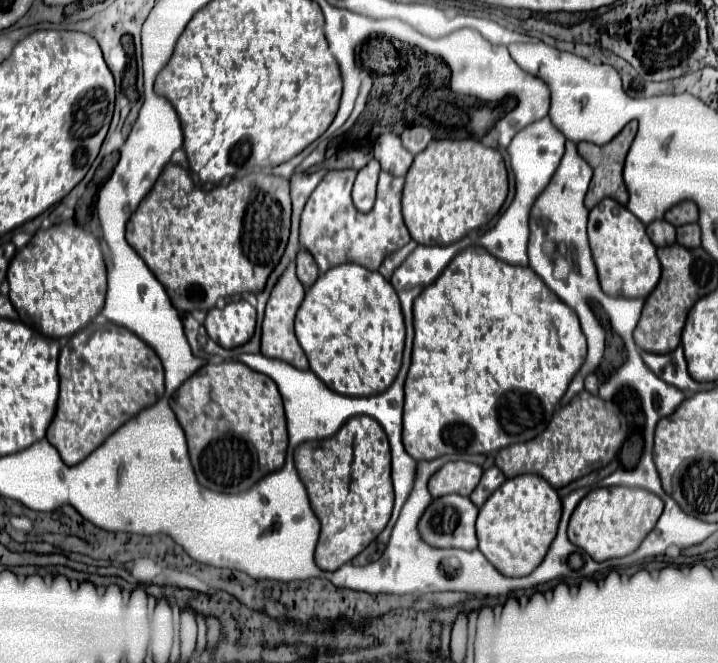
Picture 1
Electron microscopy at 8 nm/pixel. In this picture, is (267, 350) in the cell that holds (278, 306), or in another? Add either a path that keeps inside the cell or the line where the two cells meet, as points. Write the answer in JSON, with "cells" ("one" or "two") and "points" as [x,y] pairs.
{"cells":"one","points":[[283,326]]}

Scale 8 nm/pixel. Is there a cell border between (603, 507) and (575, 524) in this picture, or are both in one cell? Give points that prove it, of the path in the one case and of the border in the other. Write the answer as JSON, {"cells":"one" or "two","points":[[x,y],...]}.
{"cells":"one","points":[[582,520]]}

